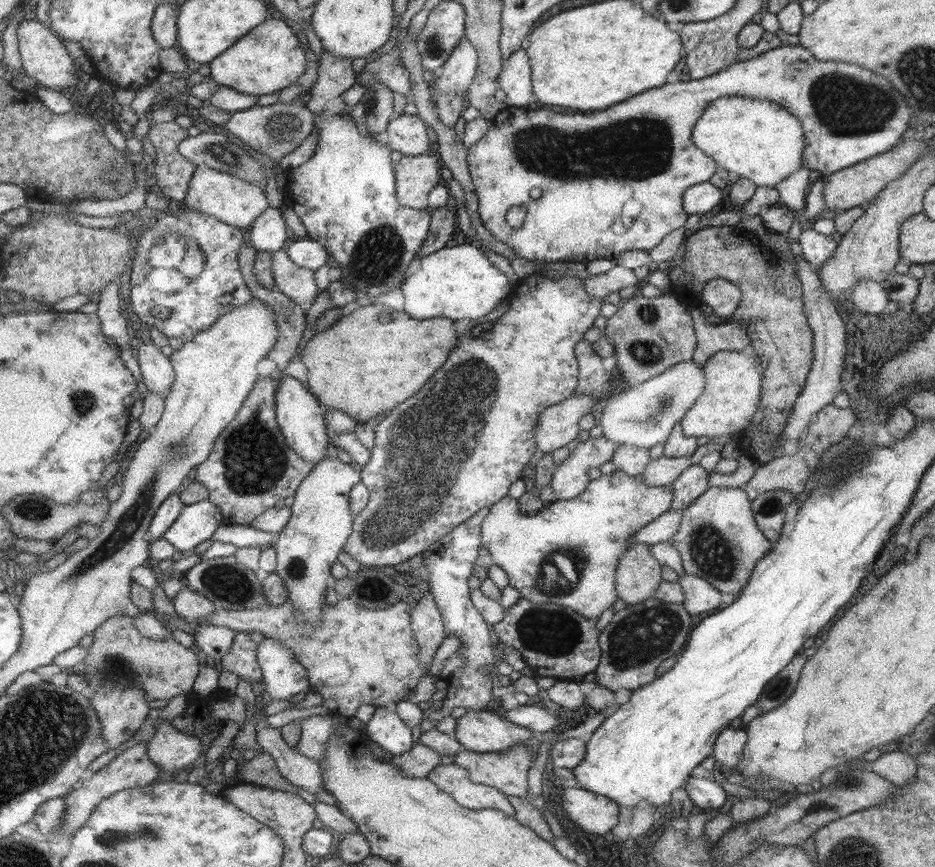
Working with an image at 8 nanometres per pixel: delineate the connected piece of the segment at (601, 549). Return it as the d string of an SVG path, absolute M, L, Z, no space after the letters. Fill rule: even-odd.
M617 469L609 474L601 474L600 477L590 480L588 485L584 488L584 491L579 493L579 496L571 500L557 500L548 507L543 507L537 514L532 516L521 514L519 500L513 499L511 496L507 495L503 500L500 500L500 502L494 504L490 508L490 515L485 519L482 526L482 546L492 553L496 564L502 566L509 573L510 578L507 580L507 583L509 583L511 587L517 588L522 598L528 598L538 603L552 602L568 606L583 618L594 620L594 618L598 618L603 610L607 610L607 608L615 602L616 568L618 567L618 560L633 546L633 542L629 544L629 541L631 541L633 535L640 528L643 528L643 526L649 524L649 522L655 520L660 514L663 514L669 509L673 499L674 492L671 485L649 485L643 480L641 475L632 477Z

